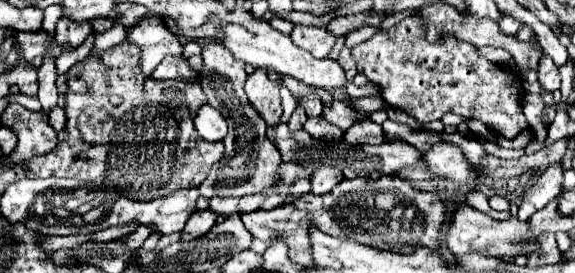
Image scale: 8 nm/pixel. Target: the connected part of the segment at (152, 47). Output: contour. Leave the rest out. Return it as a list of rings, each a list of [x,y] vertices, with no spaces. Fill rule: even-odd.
[[[138,22],[136,26],[128,28],[126,44],[134,44],[142,50],[140,54],[140,68],[146,76],[154,72],[154,68],[160,64],[164,56],[180,56],[182,44],[178,42],[176,34],[172,34],[164,22]]]

